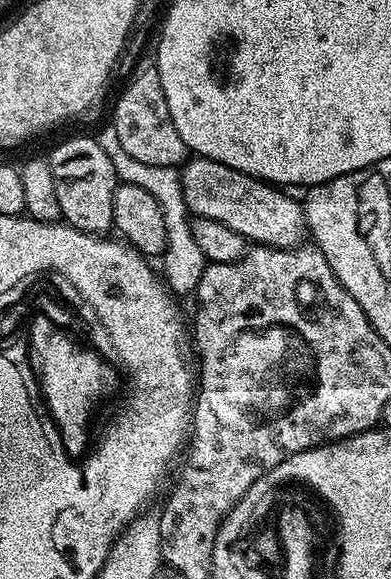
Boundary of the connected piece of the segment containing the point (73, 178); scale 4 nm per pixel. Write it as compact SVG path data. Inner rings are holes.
M93 135L74 136L56 145L48 153L48 159L52 166L52 178L56 178L56 198L60 198L62 220L94 236L109 233L114 228L112 198L120 181L97 139Z

